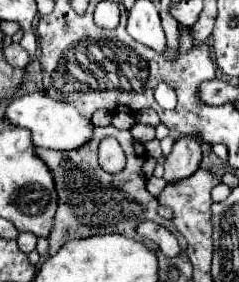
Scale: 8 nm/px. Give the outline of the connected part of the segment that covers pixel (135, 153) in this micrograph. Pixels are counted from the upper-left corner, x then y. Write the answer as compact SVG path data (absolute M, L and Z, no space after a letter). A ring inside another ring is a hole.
M113 124L93 126L93 138L81 148L69 152L35 148L35 152L51 170L59 196L53 230L49 234L49 254L55 254L71 238L89 238L95 234L123 234L127 238L135 238L135 226L143 220L153 220L173 230L173 226L157 214L159 204L145 188L145 148L131 136L129 130L119 130ZM103 136L115 136L125 152L127 164L117 174L105 172L97 162L97 146Z

